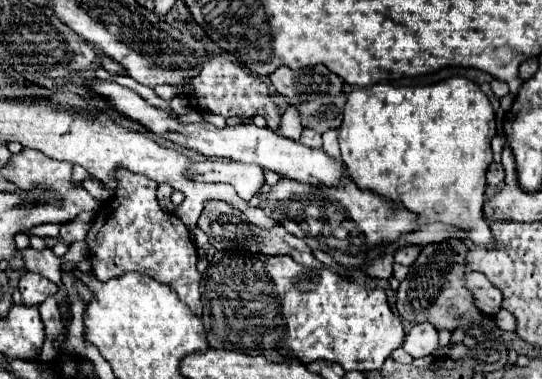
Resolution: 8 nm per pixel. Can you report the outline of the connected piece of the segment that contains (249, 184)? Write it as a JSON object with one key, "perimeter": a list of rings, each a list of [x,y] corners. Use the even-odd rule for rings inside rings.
{"perimeter":[[[200,161],[192,163],[190,169],[186,169],[186,177],[192,181],[202,181],[202,183],[228,183],[236,189],[236,193],[244,199],[250,201],[252,195],[264,185],[264,175],[260,165],[252,163],[234,163],[234,161]]]}

